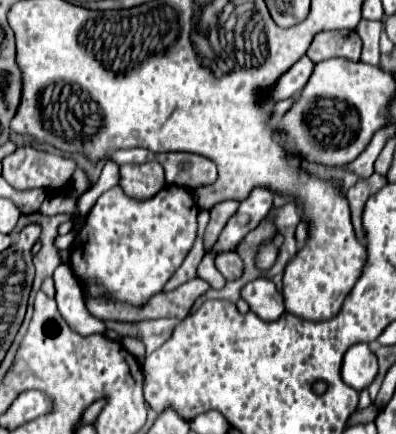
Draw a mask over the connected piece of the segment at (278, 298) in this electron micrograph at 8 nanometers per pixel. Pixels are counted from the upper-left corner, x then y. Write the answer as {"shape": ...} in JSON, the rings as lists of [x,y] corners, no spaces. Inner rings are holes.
{"shape":[[[258,278],[254,282],[248,282],[242,288],[242,298],[248,302],[250,310],[262,320],[276,320],[284,314],[282,294],[268,278]]]}

